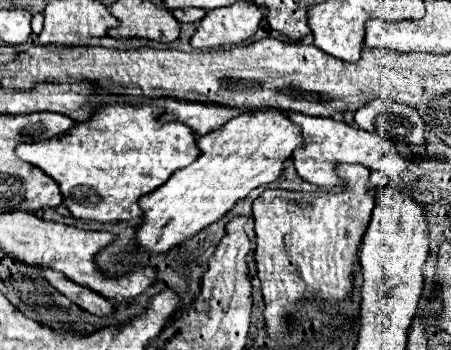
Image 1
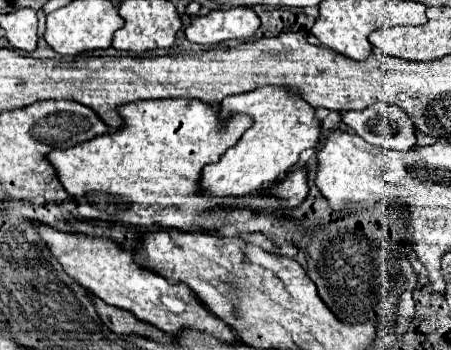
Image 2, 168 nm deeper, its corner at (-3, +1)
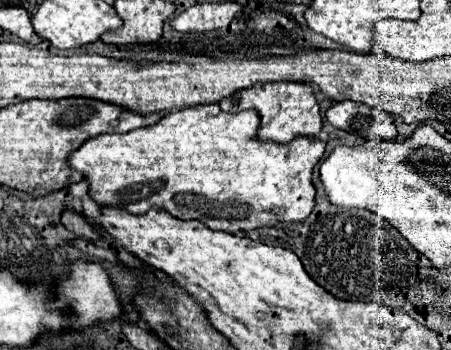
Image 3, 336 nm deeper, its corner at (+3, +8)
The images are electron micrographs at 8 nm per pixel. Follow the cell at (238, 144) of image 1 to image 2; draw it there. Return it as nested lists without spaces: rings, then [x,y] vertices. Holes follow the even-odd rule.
[[[260,87],[250,93],[226,97],[220,103],[222,115],[248,113],[254,117],[254,125],[242,135],[242,139],[230,147],[218,163],[206,165],[202,173],[202,193],[206,197],[244,197],[262,187],[274,183],[282,173],[290,171],[302,151],[316,147],[320,139],[320,121],[314,115],[314,107],[300,95],[290,93],[286,87]]]

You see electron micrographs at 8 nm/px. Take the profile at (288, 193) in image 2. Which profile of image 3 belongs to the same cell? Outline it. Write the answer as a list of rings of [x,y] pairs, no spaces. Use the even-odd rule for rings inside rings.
[[[196,104],[196,106],[188,106],[184,110],[164,114],[156,124],[132,130],[128,134],[100,134],[96,138],[90,138],[76,152],[72,152],[68,156],[68,164],[70,164],[70,168],[84,174],[84,180],[90,186],[90,192],[88,192],[90,198],[102,208],[106,208],[106,206],[108,208],[124,208],[132,214],[144,214],[150,208],[158,206],[158,208],[164,208],[166,212],[172,212],[172,216],[176,216],[180,220],[200,220],[210,230],[224,230],[224,232],[232,232],[232,234],[244,234],[244,232],[258,228],[258,226],[274,226],[276,222],[302,222],[314,208],[316,190],[312,186],[312,168],[322,158],[326,144],[320,140],[308,140],[308,138],[298,138],[298,140],[292,140],[290,144],[284,144],[284,146],[274,144],[274,142],[260,142],[256,138],[258,124],[260,124],[260,118],[254,110],[242,110],[242,112],[230,114],[230,112],[220,110],[218,104]]]

